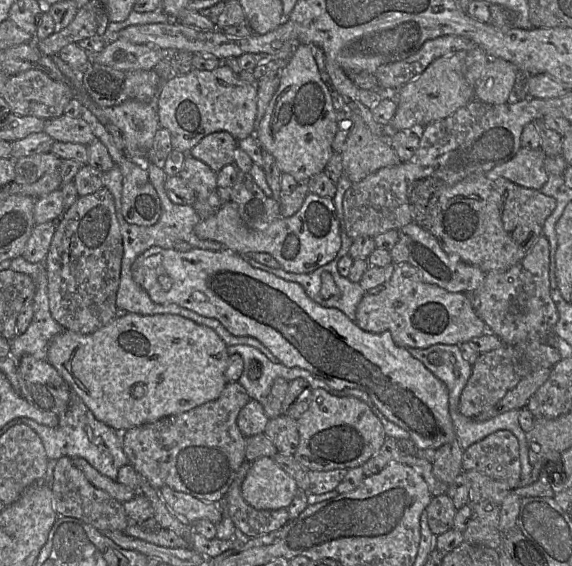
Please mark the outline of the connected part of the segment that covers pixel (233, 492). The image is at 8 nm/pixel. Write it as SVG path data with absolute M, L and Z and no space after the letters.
M244 461L225 494L225 513L232 519L237 532L247 537L258 537L283 527L289 521L287 508L257 510L242 497L241 486L251 462Z

